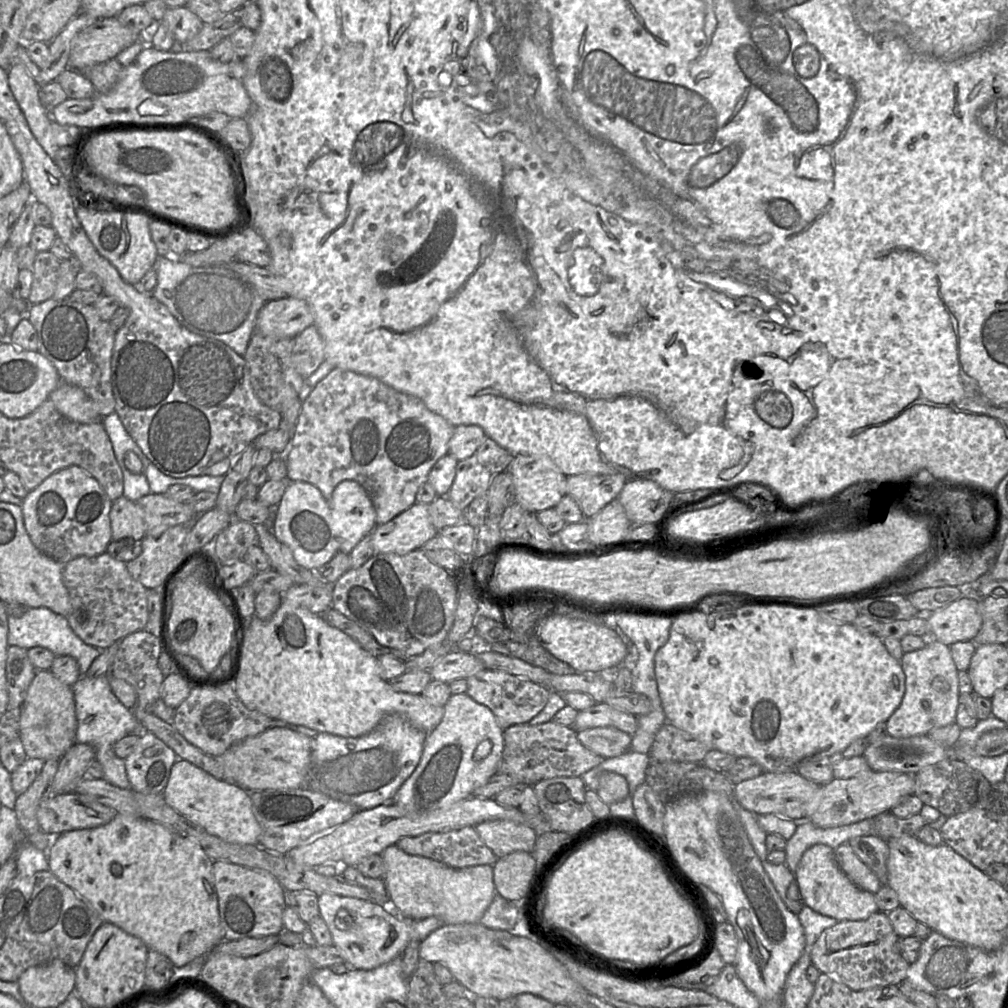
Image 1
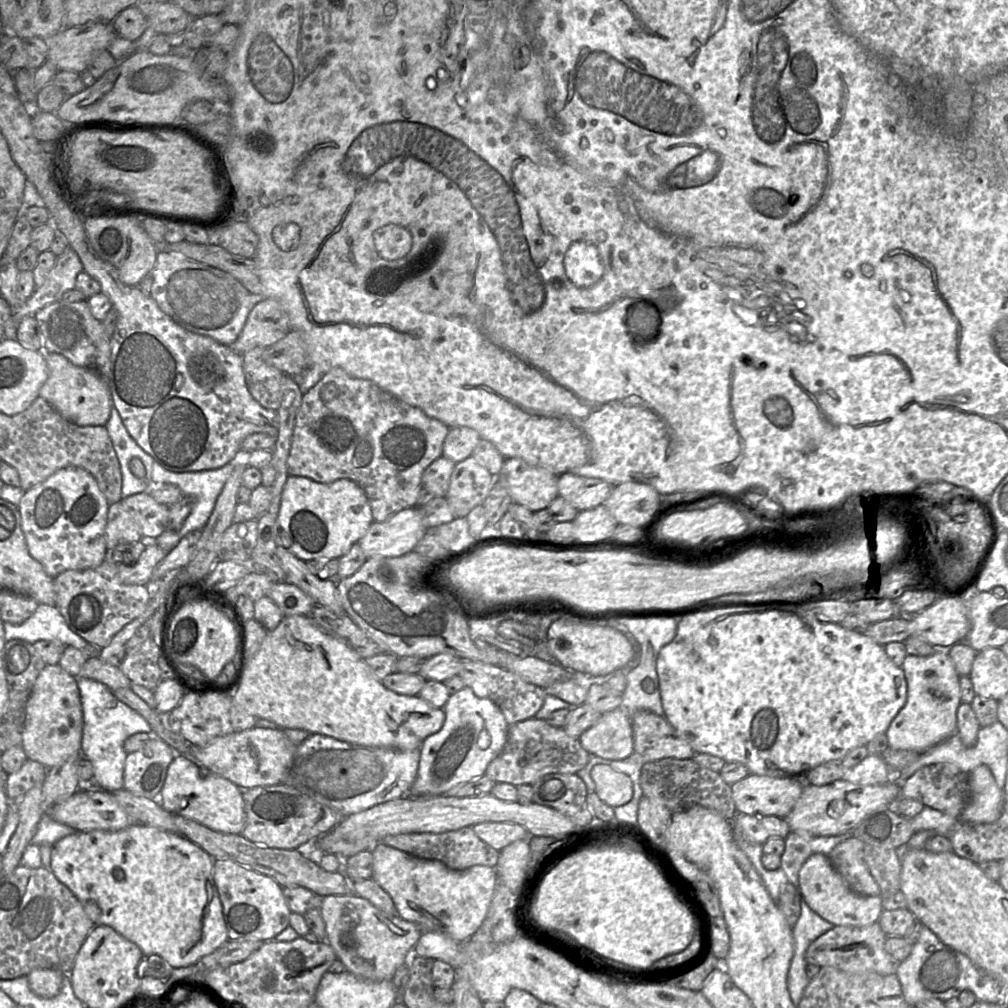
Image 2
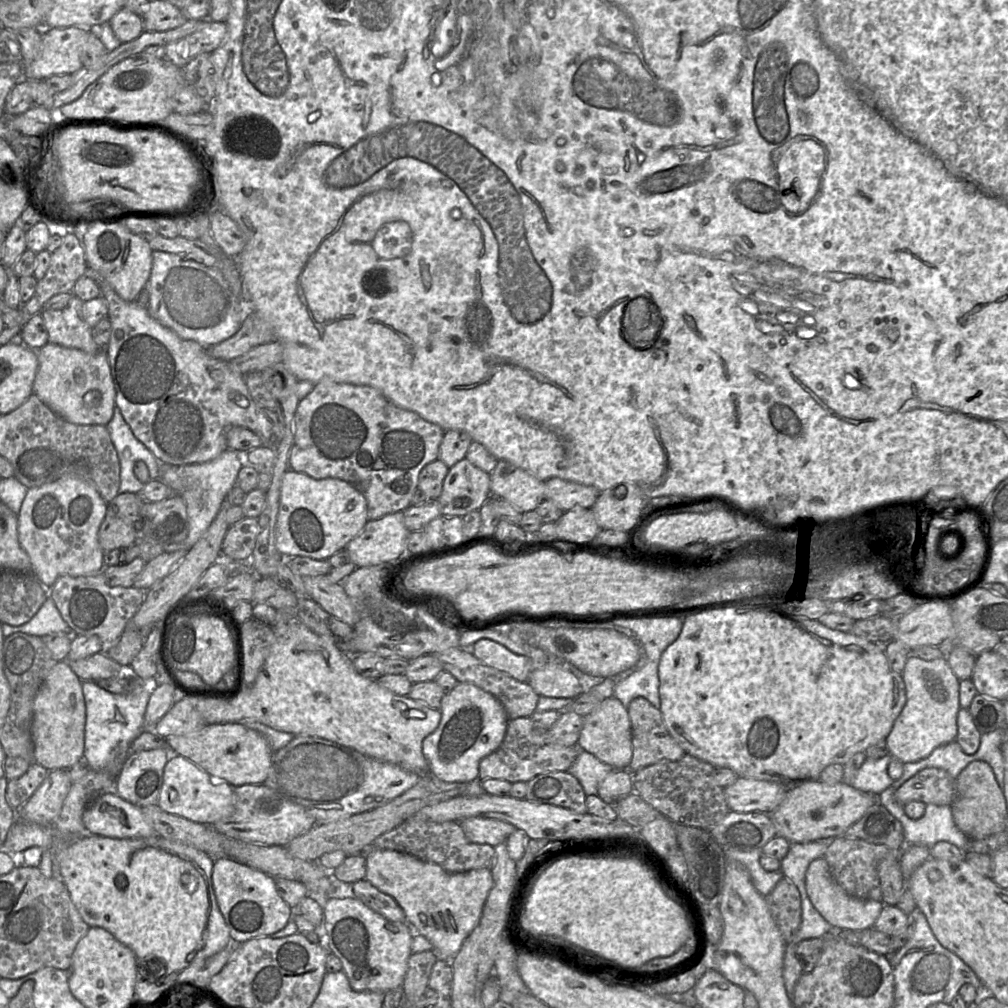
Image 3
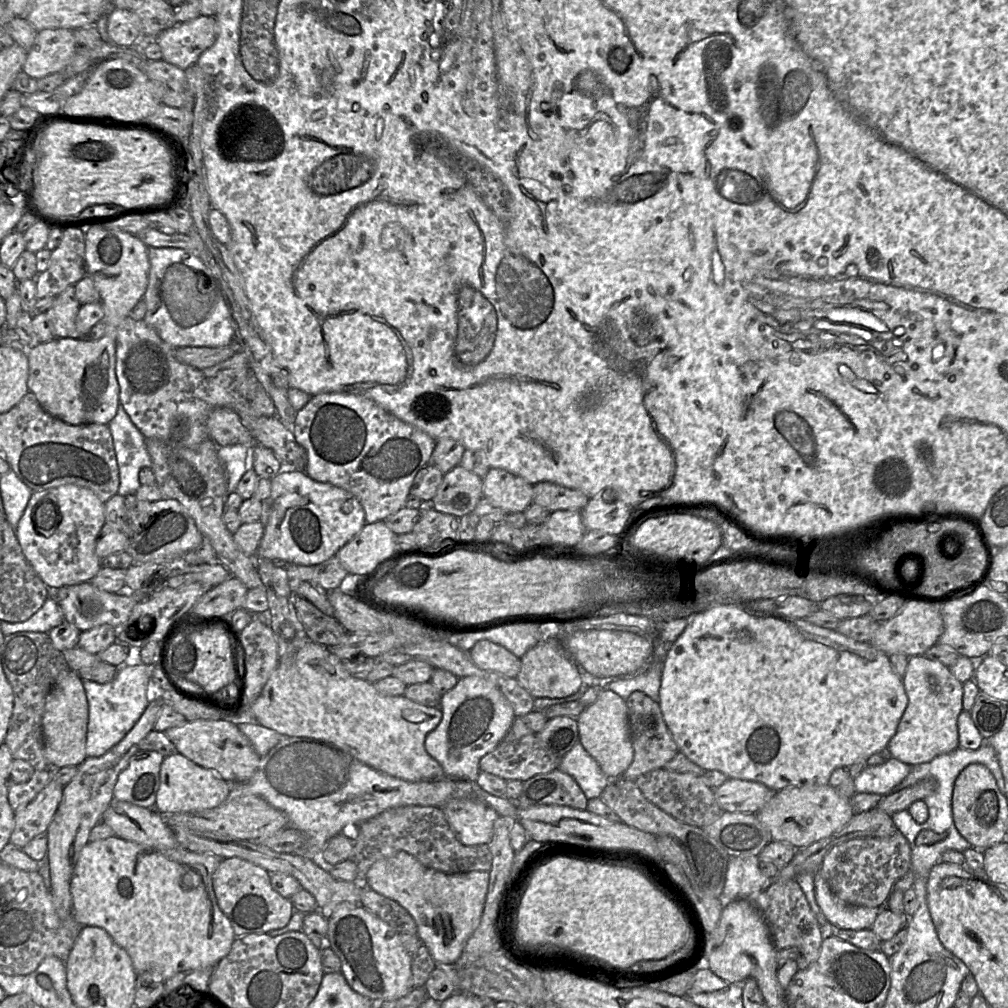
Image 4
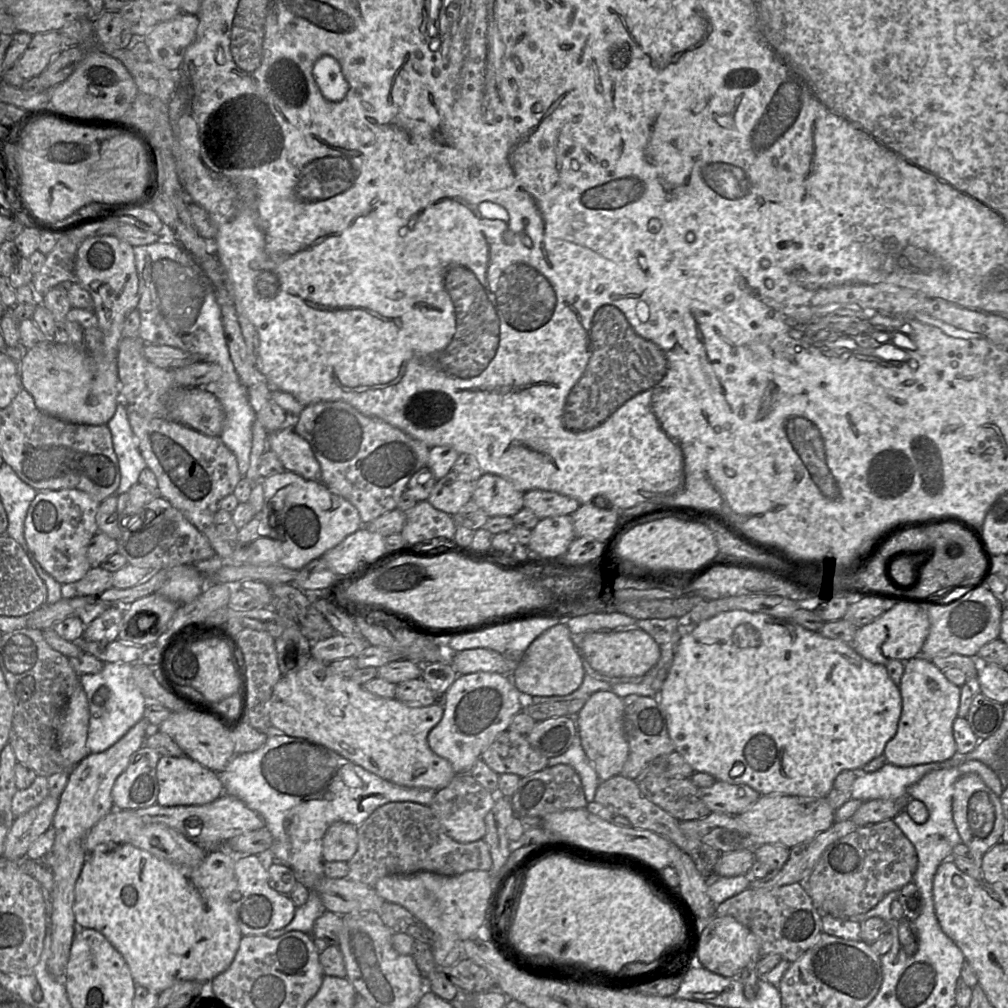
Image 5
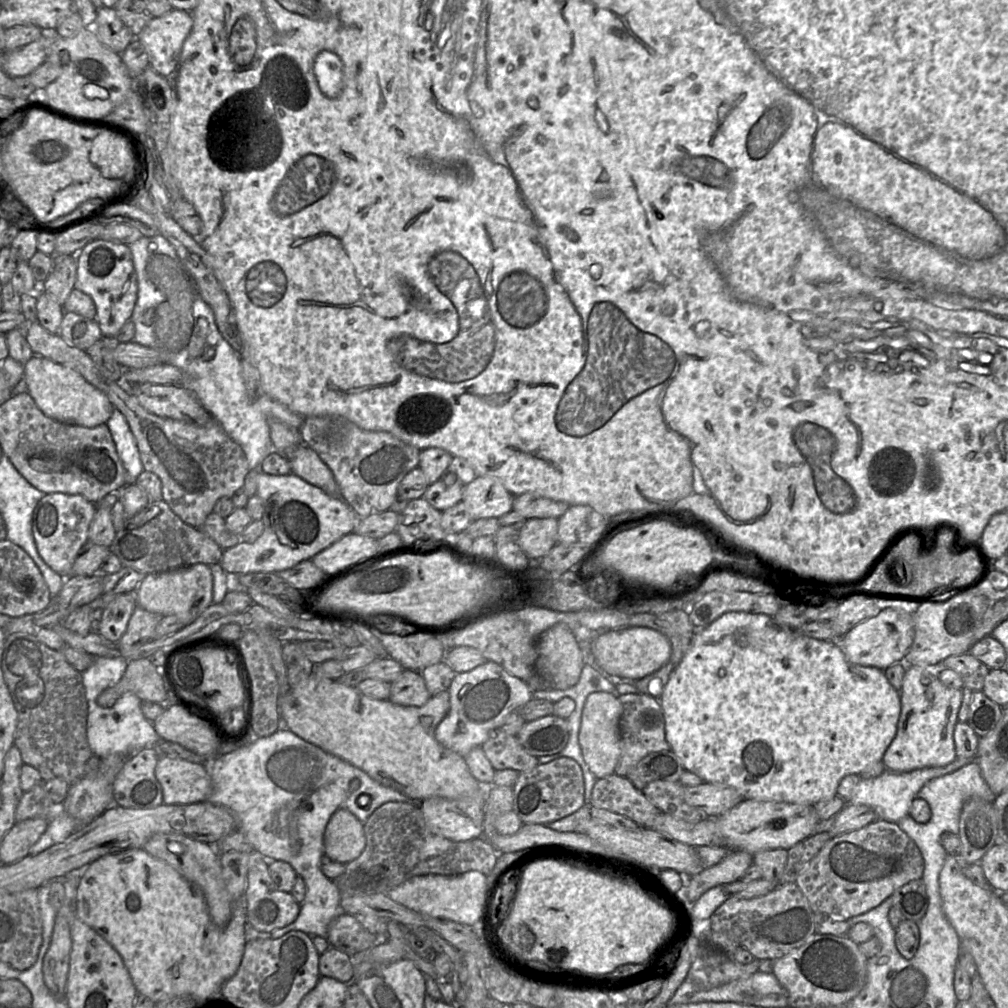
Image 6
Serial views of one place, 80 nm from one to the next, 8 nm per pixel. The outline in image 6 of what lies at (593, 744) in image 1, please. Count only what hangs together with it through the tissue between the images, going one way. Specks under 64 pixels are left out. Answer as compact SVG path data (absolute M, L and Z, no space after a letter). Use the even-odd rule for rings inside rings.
M593 692L585 700L579 730L579 744L583 758L597 779L614 773L621 755L619 720L622 705L619 698L609 692Z

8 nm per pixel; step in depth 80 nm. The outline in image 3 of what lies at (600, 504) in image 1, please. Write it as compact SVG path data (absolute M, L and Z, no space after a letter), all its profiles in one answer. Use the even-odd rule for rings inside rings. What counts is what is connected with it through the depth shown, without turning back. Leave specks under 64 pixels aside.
M557 477L545 481L545 499L553 501L564 512L574 508L592 508L599 494L592 486Z

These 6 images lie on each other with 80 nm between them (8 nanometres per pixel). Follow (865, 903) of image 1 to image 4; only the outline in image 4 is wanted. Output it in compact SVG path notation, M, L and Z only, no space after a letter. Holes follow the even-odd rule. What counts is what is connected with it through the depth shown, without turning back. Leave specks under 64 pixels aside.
M813 875L815 899L828 924L847 930L871 929L881 907L853 906L838 900L823 877Z

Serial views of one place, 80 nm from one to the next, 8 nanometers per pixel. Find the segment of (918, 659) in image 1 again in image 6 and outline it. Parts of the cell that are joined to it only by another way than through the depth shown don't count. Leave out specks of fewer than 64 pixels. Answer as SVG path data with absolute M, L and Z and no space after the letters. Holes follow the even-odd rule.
M907 665L900 690L901 713L897 733L882 759L886 769L910 772L944 767L953 762L957 758L954 729L962 699L962 690L943 685L938 678L937 668Z

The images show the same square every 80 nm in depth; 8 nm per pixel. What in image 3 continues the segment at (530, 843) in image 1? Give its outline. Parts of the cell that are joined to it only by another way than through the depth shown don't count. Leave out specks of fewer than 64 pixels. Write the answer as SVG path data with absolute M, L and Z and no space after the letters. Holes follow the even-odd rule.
M468 817L458 822L468 840L493 847L505 842L516 830L512 824L494 818Z

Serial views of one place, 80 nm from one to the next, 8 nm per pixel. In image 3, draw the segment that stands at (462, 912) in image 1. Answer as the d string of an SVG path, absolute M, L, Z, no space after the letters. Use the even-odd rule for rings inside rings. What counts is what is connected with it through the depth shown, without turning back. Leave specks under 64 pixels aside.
M370 849L365 855L365 879L397 901L405 912L407 923L415 933L430 941L438 959L454 958L480 919L493 887L491 870L479 868L450 873L436 863L388 849Z

